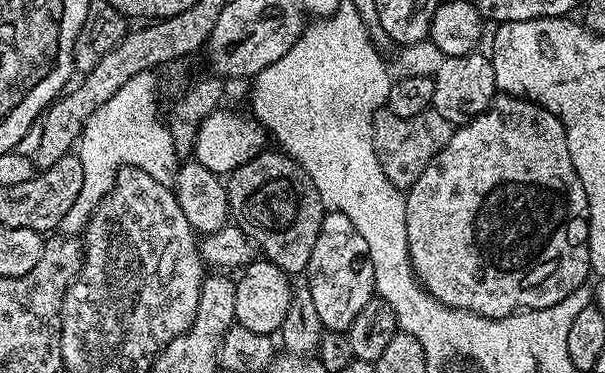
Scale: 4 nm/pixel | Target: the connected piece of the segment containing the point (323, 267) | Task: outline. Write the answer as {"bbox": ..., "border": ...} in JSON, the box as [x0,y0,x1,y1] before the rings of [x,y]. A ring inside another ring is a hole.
{"bbox":[305,211,376,331],"border":[[[338,211],[323,214],[321,231],[317,243],[313,243],[313,255],[305,270],[305,287],[313,295],[317,306],[317,316],[321,319],[324,330],[345,331],[361,315],[361,307],[376,296],[375,272],[369,255],[369,247],[363,236],[349,223],[349,219]]]}

